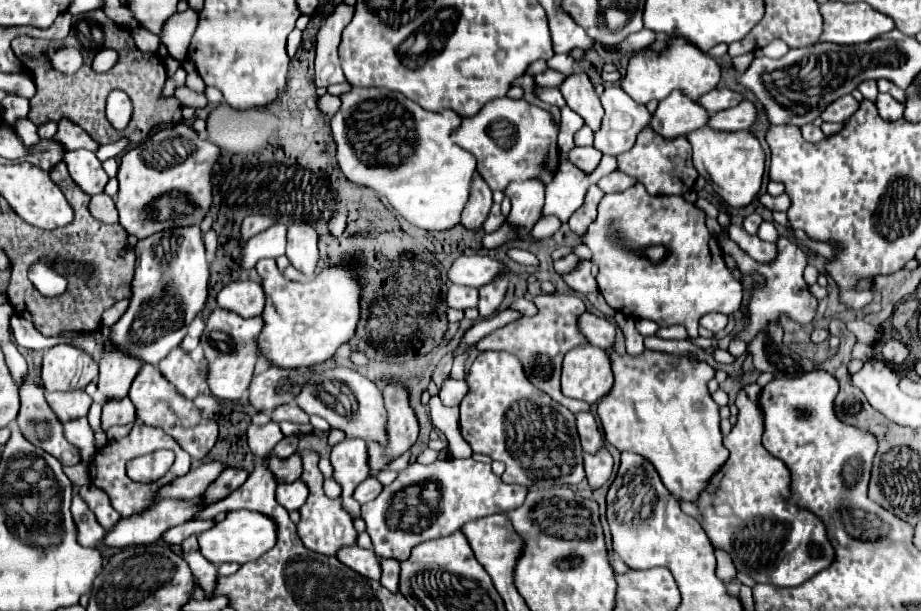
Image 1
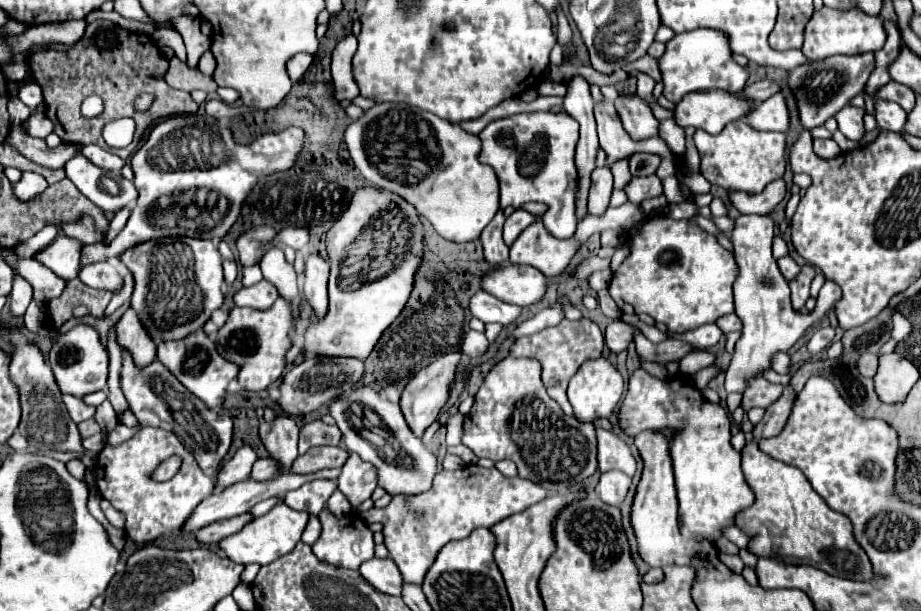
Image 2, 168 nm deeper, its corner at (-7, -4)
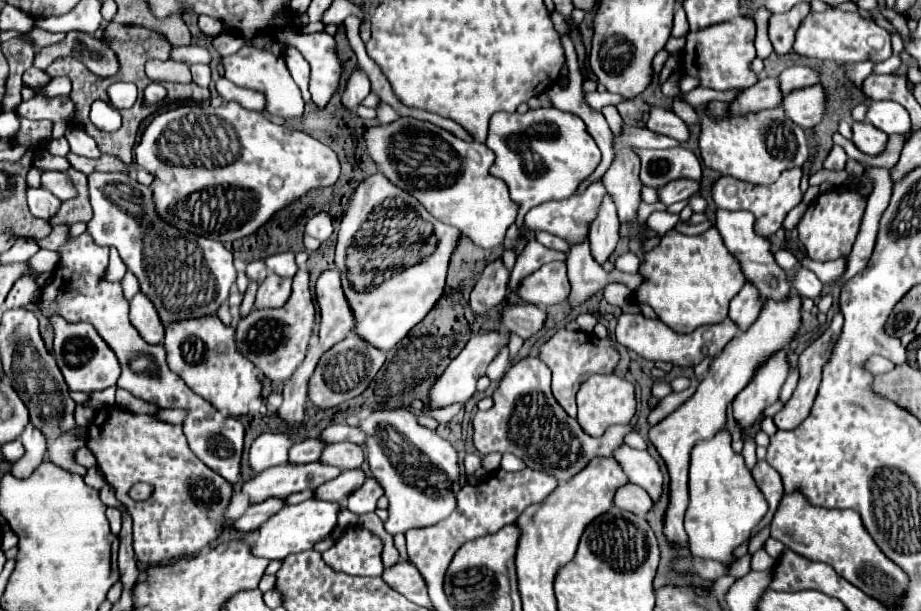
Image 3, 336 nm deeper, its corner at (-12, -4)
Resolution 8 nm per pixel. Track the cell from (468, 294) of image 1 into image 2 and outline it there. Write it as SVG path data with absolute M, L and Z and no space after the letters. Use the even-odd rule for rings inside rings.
M477 291L471 297L469 309L471 309L471 315L481 319L483 323L497 321L497 323L503 323L503 325L513 323L519 317L519 313L521 313L521 307L503 303L497 297L493 297L493 295L485 293L485 291Z

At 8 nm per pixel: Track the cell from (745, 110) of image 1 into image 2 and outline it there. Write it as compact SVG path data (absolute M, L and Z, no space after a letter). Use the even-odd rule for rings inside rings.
M777 93L767 101L753 103L753 107L745 115L745 121L757 131L787 131L789 113L783 95Z

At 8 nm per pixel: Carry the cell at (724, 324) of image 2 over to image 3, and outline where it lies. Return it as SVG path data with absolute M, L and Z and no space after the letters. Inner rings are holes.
M746 281L742 291L730 301L730 319L740 327L740 331L746 331L758 317L760 309L762 299L758 295L758 289L750 281Z

